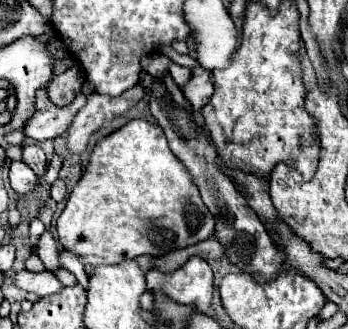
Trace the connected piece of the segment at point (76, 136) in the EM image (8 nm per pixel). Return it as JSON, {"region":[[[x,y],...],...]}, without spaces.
{"region":[[[136,85],[136,87],[124,91],[118,97],[92,93],[88,97],[86,107],[78,111],[78,115],[74,117],[72,125],[68,127],[68,135],[66,135],[68,137],[68,147],[76,155],[82,155],[82,151],[88,145],[90,135],[96,129],[100,129],[100,125],[104,121],[110,121],[110,119],[122,115],[124,111],[128,111],[130,107],[134,107],[144,95],[146,95],[146,89],[142,85]]]}

